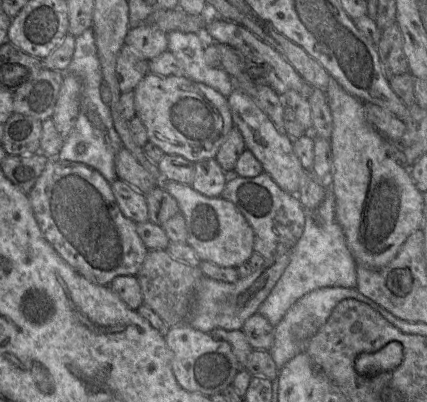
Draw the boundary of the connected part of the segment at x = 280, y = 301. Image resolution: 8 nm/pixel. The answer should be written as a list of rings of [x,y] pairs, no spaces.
[[[326,190],[324,201],[317,209],[305,209],[303,234],[290,251],[290,262],[284,273],[260,305],[258,312],[275,328],[287,311],[306,294],[324,287],[356,289],[356,262],[335,215],[335,198]]]

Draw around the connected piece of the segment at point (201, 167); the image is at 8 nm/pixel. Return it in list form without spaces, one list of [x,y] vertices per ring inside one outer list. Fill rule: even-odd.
[[[215,158],[195,163],[192,188],[207,197],[221,197],[227,174]]]

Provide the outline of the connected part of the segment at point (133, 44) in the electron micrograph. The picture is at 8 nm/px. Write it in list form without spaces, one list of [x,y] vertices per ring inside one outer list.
[[[140,24],[129,29],[125,44],[135,53],[151,61],[168,51],[168,35],[152,24]]]

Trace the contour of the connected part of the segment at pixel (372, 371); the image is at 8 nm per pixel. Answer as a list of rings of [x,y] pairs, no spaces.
[[[393,341],[377,352],[361,354],[356,360],[356,370],[364,376],[373,376],[396,368],[402,360],[402,345]]]

